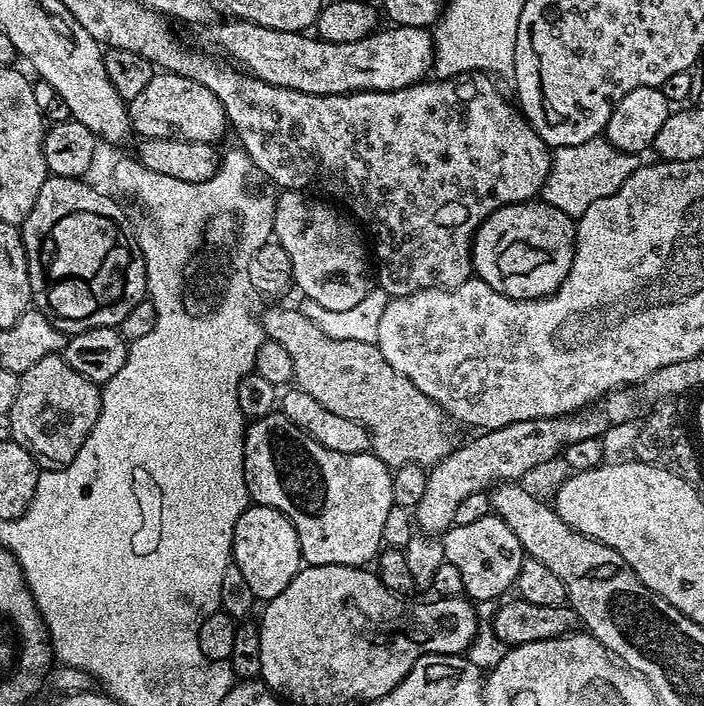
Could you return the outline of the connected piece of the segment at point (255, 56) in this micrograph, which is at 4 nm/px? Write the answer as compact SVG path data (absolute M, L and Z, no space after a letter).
M247 22L220 24L212 40L224 52L233 56L241 69L247 70L259 80L274 86L293 88L299 92L309 92L319 96L343 96L354 92L393 92L408 88L411 84L423 81L434 64L434 36L428 28L385 27L358 42L326 42L304 32L283 32L266 26Z

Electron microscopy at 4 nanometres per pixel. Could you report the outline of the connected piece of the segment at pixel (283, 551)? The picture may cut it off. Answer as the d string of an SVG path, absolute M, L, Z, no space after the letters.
M252 504L238 518L232 539L232 560L240 568L242 577L250 586L255 599L267 602L294 579L302 567L300 543L294 526L278 510L261 504Z

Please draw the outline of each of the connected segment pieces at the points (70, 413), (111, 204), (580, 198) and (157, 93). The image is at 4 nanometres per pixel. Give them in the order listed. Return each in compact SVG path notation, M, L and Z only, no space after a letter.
M57 354L42 358L34 366L20 373L18 398L14 398L14 406L6 417L6 423L12 427L11 439L17 440L35 458L41 469L66 467L70 462L74 462L78 450L82 450L82 442L86 442L90 430L94 430L94 422L98 422L101 391L101 385L78 374L64 361L63 355Z
M54 176L42 184L38 192L37 201L26 219L20 225L20 237L22 238L24 253L27 256L27 278L30 279L31 305L35 308L44 304L43 281L44 268L40 264L40 253L44 250L50 230L54 228L59 219L66 218L69 214L98 213L123 219L125 213L120 205L110 196L98 192L94 187L84 183L83 179L72 176Z
M597 138L585 144L575 144L567 150L560 150L553 155L552 169L544 183L543 203L562 210L570 217L578 218L598 198L614 194L636 172L637 157L631 152L619 152L608 143L607 139Z
M173 72L153 75L150 86L128 104L128 119L144 138L157 136L167 140L189 140L212 144L226 132L226 113L222 102L206 86Z

